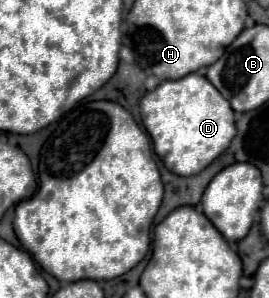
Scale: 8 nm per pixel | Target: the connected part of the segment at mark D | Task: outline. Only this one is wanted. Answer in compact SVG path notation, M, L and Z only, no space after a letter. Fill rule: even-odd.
M197 72L179 80L161 82L141 98L139 108L143 128L153 140L157 156L167 170L179 176L199 174L229 148L235 136L233 110L227 98L223 98L223 94Z

